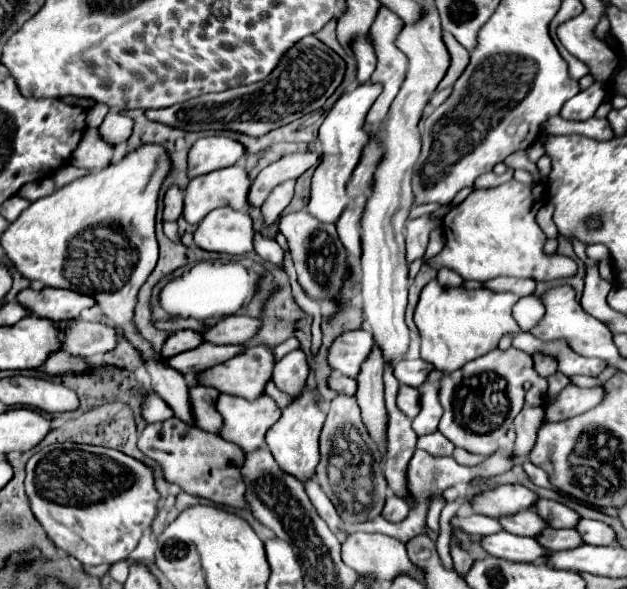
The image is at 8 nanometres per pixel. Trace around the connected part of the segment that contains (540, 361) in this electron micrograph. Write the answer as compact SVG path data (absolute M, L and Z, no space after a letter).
M534 354L534 370L538 372L538 376L542 378L548 378L556 372L556 360L552 356L544 356L544 354Z

